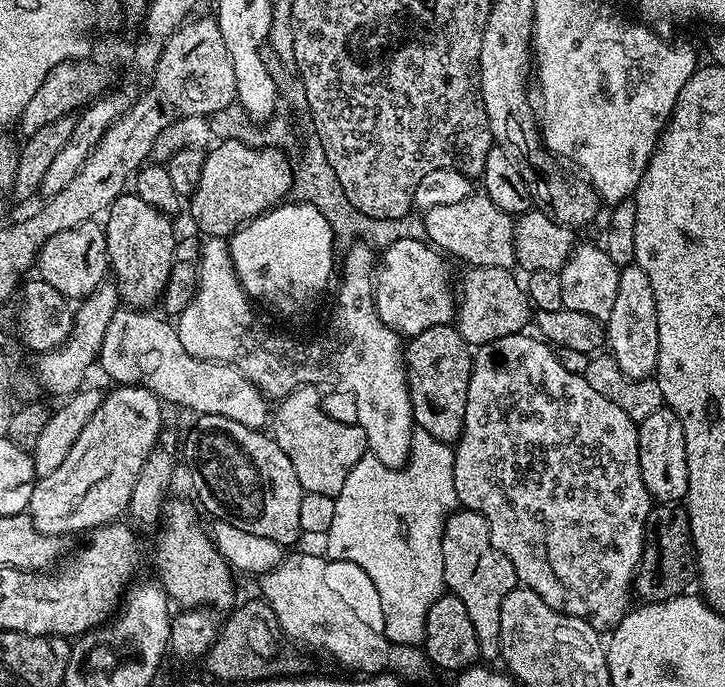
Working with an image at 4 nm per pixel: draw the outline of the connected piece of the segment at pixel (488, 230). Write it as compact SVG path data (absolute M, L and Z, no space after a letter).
M473 194L462 198L462 202L429 208L423 216L425 232L423 235L428 243L439 249L441 253L449 257L457 256L458 259L465 260L465 265L474 268L498 266L511 269L516 264L514 250L516 225L513 217L507 212L498 210L498 206L494 206L494 202L490 202L488 196Z

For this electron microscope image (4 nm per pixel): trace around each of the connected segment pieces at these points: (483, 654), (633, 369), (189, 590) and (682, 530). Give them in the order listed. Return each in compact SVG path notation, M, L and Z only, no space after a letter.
M457 510L444 522L442 534L442 560L444 562L444 582L447 591L462 598L470 622L474 622L474 634L478 634L480 660L494 662L500 660L500 643L502 642L502 604L510 590L518 587L516 571L506 558L490 542L490 530L486 518L477 512Z
M634 262L620 268L618 298L614 298L614 310L610 310L606 321L606 348L618 362L622 374L626 374L630 379L646 380L655 373L658 362L658 306L654 302L650 278L646 278L646 270L642 270Z
M169 499L165 503L162 513L164 529L156 540L155 575L169 597L184 608L231 609L237 603L236 584L232 581L234 569L216 549L211 535L196 517L197 509L193 508L184 500Z
M653 503L648 515L648 530L640 566L636 569L634 592L641 601L669 600L685 595L693 587L696 575L696 557L692 551L692 535L688 510L683 503Z

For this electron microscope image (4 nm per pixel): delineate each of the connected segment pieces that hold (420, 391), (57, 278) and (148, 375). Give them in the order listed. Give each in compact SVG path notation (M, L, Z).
M452 324L430 326L422 334L411 337L404 350L404 366L408 370L408 393L412 419L421 432L455 445L464 429L466 394L474 359L473 349Z
M87 220L70 230L54 234L54 238L50 238L36 255L34 268L40 271L37 272L39 279L54 286L67 298L85 298L105 283L110 272L103 227L96 220Z
M119 308L114 312L98 357L98 366L117 385L141 383L161 401L178 404L195 415L228 417L263 429L270 420L270 400L232 364L202 360L187 353L175 325L151 312Z

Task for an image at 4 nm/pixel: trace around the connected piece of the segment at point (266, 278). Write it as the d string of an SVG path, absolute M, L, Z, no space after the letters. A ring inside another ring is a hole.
M281 202L269 212L255 216L251 222L232 233L228 240L228 255L232 257L232 265L244 293L253 301L261 300L280 312L296 312L306 307L327 286L332 276L332 263L338 260L336 237L332 234L330 222L326 222L326 218L322 218L322 214L312 204L288 203Z

